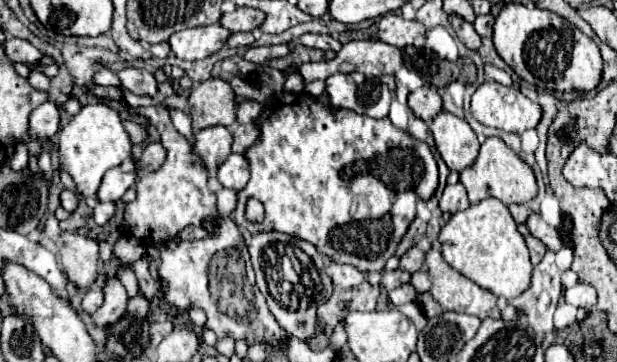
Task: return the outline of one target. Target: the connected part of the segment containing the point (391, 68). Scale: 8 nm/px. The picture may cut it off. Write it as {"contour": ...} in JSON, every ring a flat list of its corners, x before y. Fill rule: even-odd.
{"contour":[[364,39,364,41,350,41,342,45,330,61,320,63,304,63,300,73,306,83,314,79,326,79,334,73,360,72,366,77,381,77,394,75,402,67,402,51,394,45]]}

